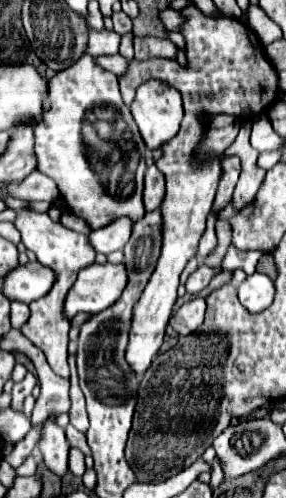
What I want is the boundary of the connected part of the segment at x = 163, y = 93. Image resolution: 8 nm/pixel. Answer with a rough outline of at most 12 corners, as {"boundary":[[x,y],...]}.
{"boundary":[[145,80],[131,114],[147,148],[173,138],[183,120],[177,88]]}

